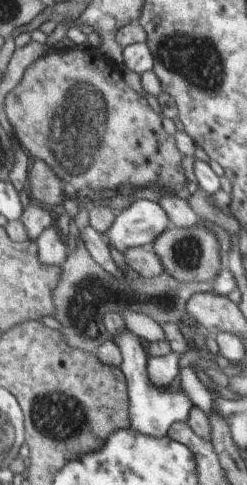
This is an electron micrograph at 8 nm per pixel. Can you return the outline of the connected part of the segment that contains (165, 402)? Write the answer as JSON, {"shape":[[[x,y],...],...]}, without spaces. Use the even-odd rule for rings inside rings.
{"shape":[[[128,328],[120,331],[115,337],[111,335],[110,340],[118,346],[122,355],[119,368],[127,381],[130,428],[147,436],[161,438],[167,436],[167,431],[174,422],[187,422],[193,403],[175,389],[162,391],[150,381],[146,369],[148,357],[145,354],[145,342]]]}

